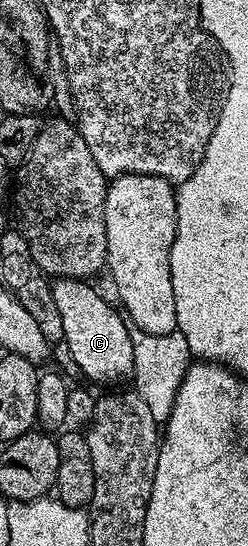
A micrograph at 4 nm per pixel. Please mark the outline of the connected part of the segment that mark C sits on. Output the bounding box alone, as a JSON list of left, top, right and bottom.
[50,277,135,383]

